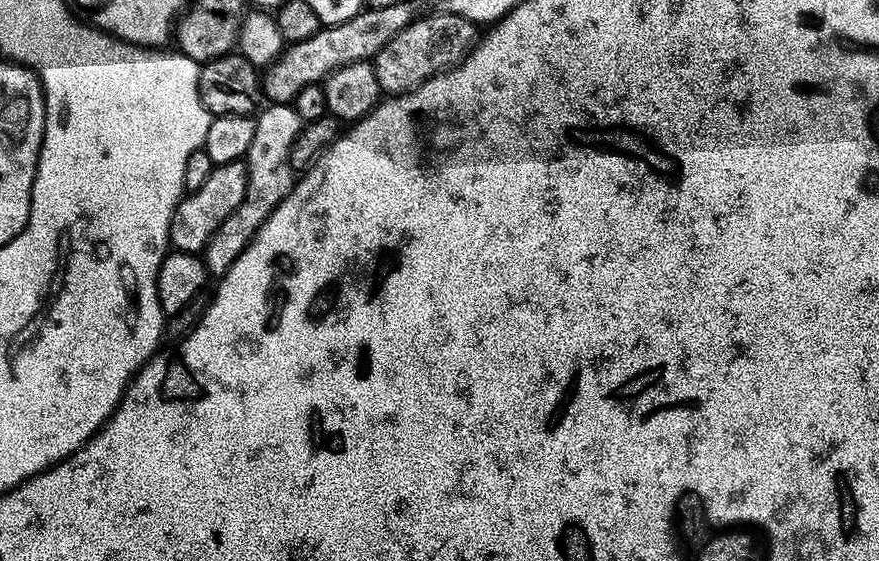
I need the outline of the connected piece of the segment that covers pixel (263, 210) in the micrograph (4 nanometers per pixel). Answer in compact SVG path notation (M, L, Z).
M292 104L267 105L264 113L256 116L254 126L254 138L250 141L250 150L246 157L248 165L248 181L246 182L246 194L242 202L238 202L238 210L214 230L210 242L206 242L202 259L209 277L219 278L224 276L238 262L238 254L246 250L246 246L252 243L252 239L258 234L262 222L274 214L274 210L290 194L294 183L294 173L291 168L290 154L295 139L298 138L302 122L298 118L295 107Z

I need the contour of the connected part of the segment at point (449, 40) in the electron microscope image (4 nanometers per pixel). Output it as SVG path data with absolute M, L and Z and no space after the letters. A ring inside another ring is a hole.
M437 10L433 16L428 15L421 15L398 34L394 34L394 38L390 38L390 42L386 42L386 46L382 46L382 50L378 50L378 54L371 61L374 74L378 74L381 93L415 92L419 84L424 84L440 72L456 67L475 48L478 39L477 25L458 14L443 10Z

